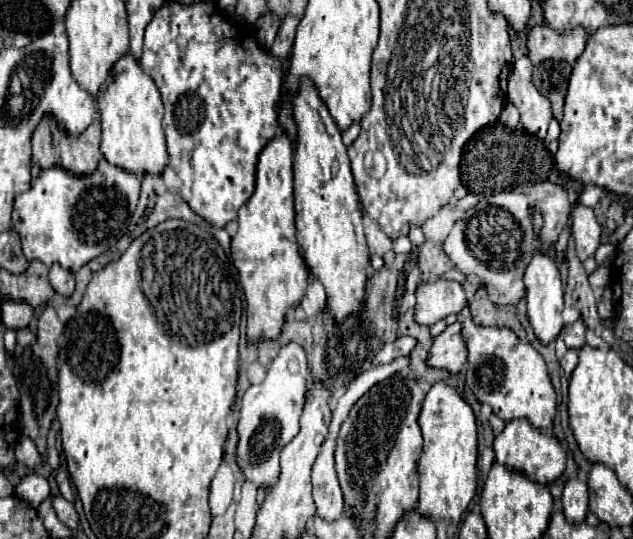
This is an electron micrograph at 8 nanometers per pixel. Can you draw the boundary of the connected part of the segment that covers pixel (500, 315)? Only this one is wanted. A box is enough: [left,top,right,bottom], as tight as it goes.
[470,287,522,331]

